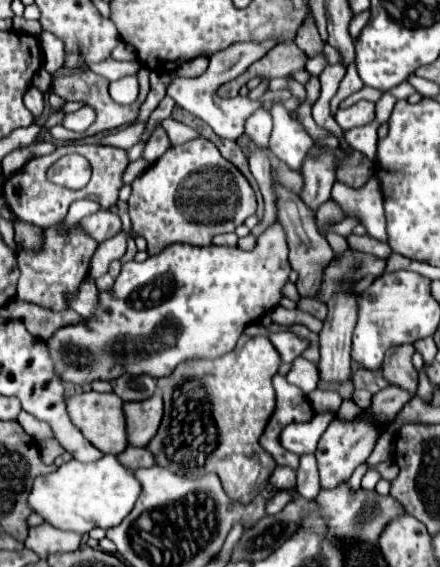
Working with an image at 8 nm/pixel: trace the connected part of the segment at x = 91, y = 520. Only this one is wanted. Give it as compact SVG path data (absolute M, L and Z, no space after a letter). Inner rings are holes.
M102 456L96 462L64 462L56 472L40 476L34 480L34 488L28 496L30 506L38 512L44 522L62 528L74 530L80 534L90 532L92 528L112 528L120 524L132 510L134 502L142 492L142 484L130 468L120 464L116 456Z

